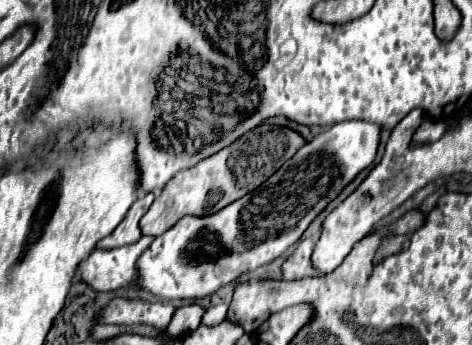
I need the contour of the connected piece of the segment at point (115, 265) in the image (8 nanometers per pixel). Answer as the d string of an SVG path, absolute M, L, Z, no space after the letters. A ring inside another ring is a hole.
M142 236L136 244L120 246L112 250L94 250L78 266L78 276L96 292L112 292L128 286L136 278L134 262L140 258L142 250L150 246L154 238Z

